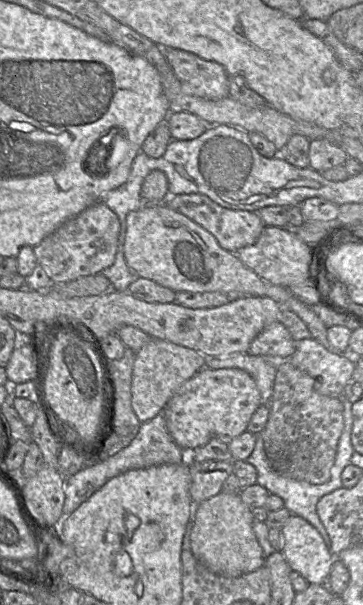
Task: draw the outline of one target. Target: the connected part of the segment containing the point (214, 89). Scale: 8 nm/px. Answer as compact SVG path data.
M164 49L164 55L186 94L218 100L229 94L229 75L214 61L180 49Z

